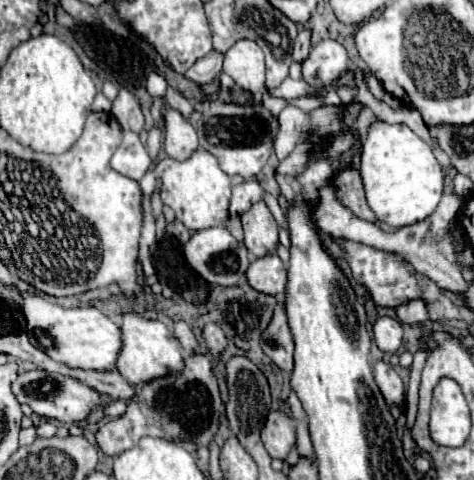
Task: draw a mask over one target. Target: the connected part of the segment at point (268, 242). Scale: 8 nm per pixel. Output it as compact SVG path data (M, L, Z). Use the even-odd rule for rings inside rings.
M265 201L255 203L249 211L241 215L245 247L253 257L263 257L267 253L275 253L279 243L279 225L275 223Z

